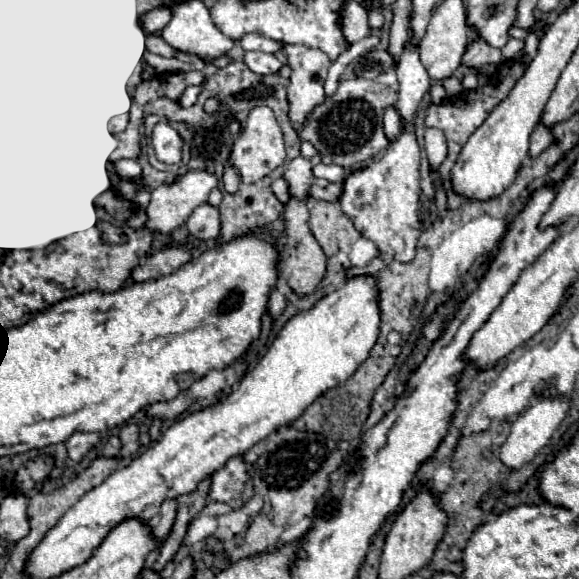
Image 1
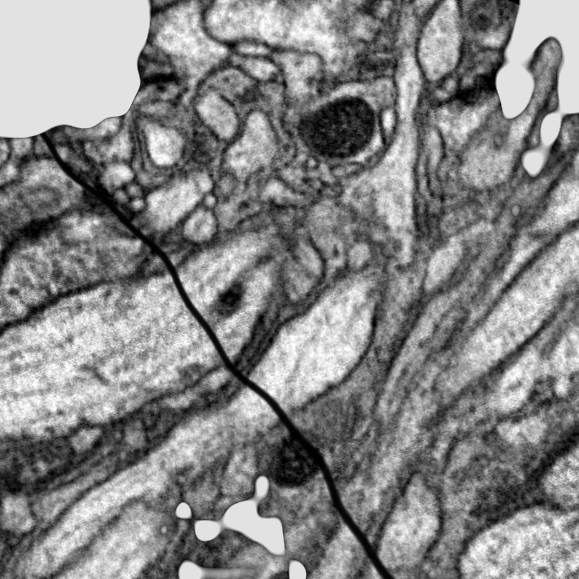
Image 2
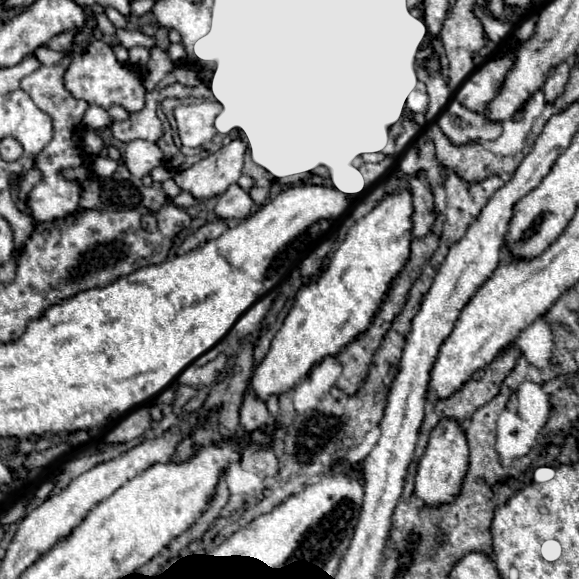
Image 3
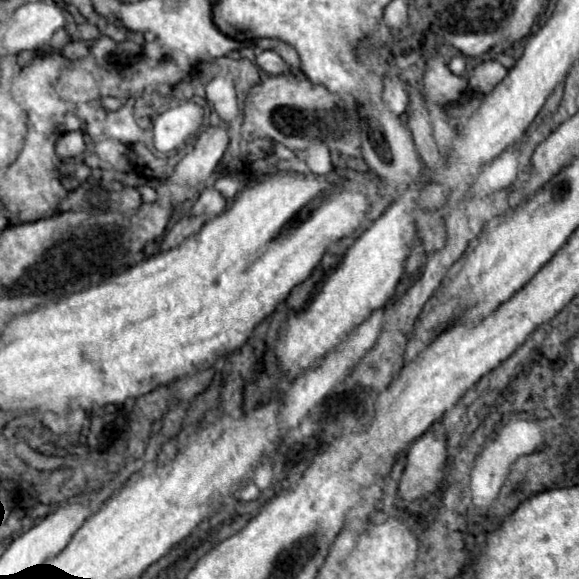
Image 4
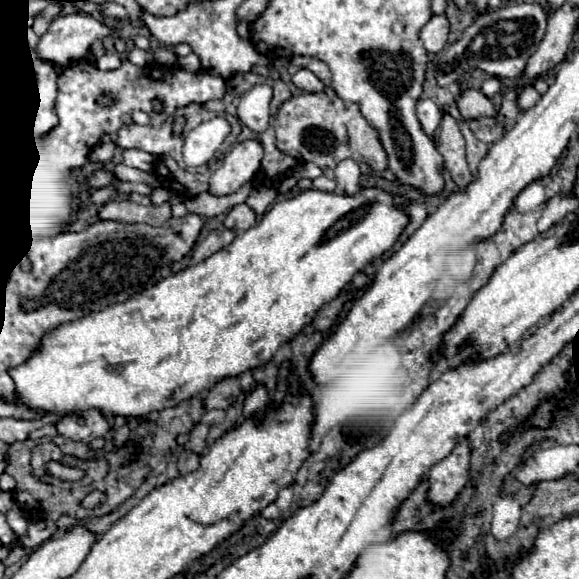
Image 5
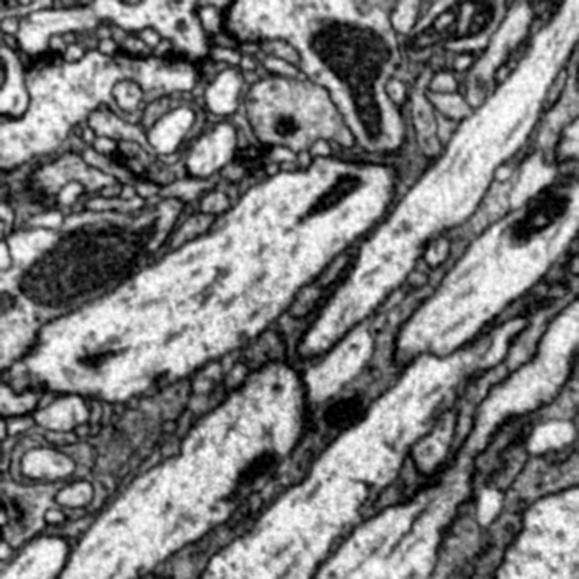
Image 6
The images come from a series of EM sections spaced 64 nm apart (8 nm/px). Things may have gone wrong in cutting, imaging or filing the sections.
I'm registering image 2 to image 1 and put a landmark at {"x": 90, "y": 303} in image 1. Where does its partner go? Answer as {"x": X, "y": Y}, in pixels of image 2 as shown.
{"x": 97, "y": 298}

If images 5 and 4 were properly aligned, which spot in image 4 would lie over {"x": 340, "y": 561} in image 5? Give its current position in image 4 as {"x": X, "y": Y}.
{"x": 321, "y": 541}

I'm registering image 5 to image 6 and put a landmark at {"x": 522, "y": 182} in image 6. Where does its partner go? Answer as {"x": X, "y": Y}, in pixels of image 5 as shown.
{"x": 549, "y": 206}

